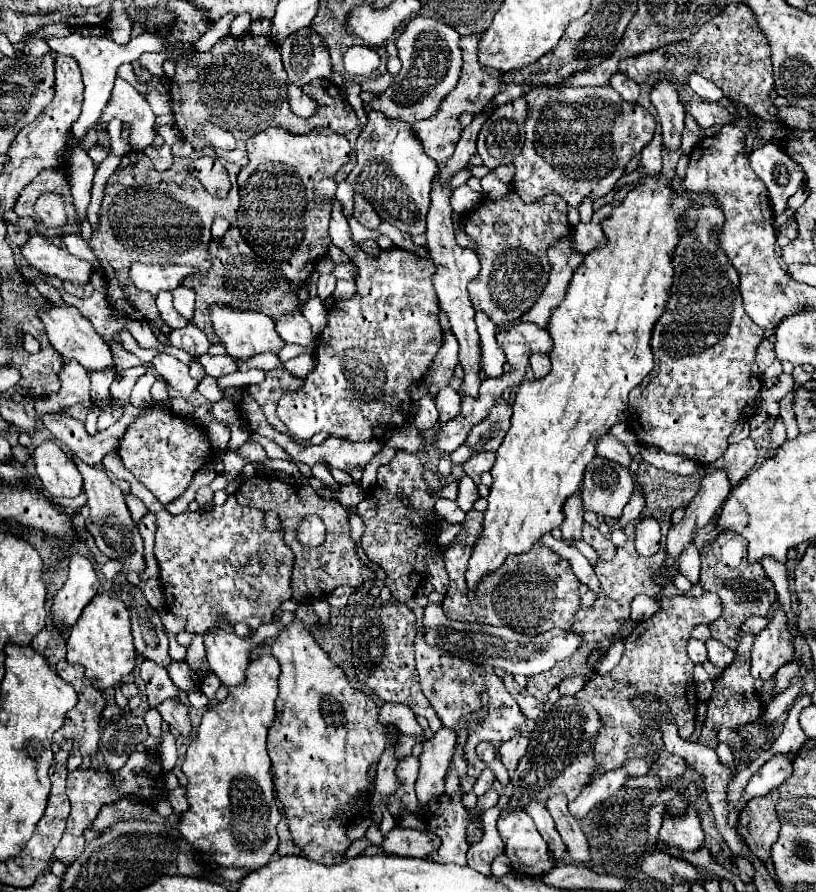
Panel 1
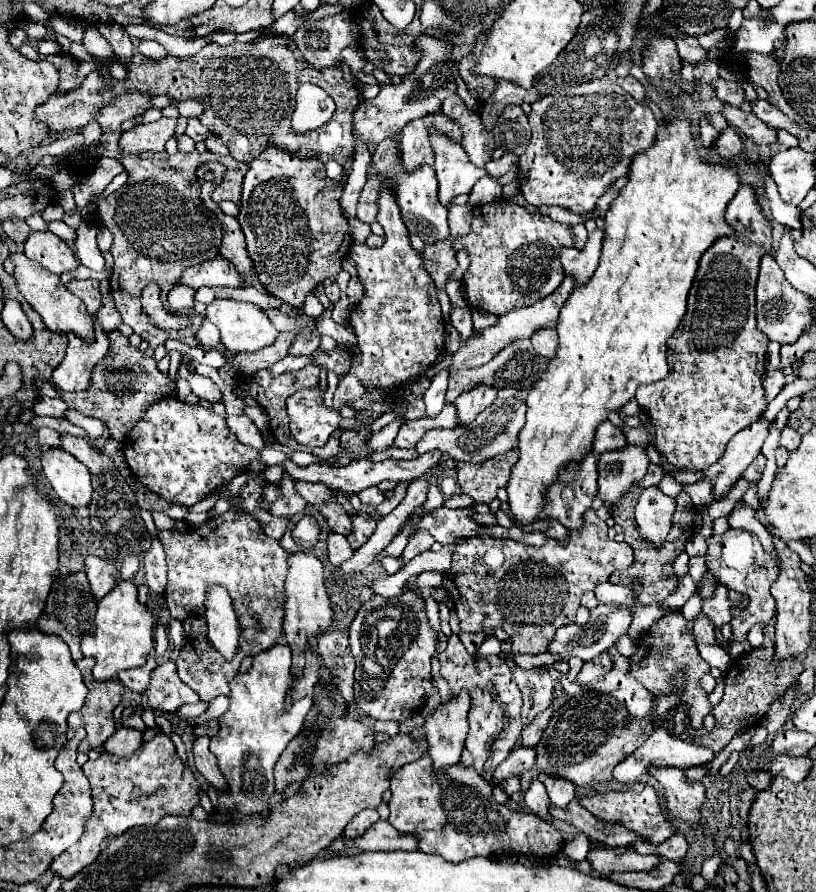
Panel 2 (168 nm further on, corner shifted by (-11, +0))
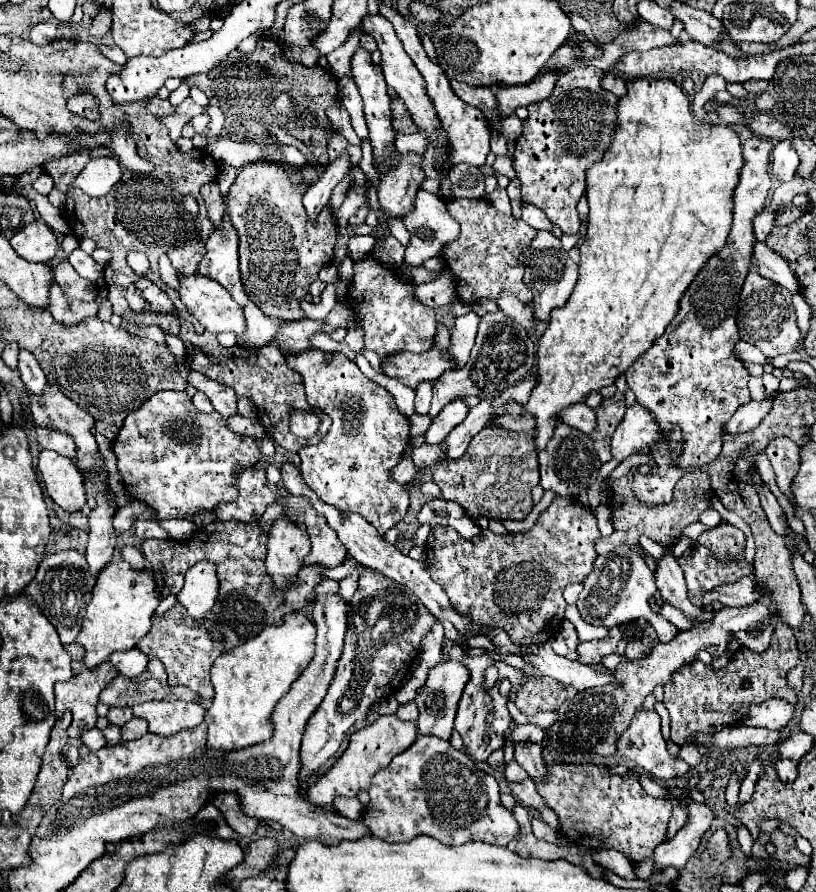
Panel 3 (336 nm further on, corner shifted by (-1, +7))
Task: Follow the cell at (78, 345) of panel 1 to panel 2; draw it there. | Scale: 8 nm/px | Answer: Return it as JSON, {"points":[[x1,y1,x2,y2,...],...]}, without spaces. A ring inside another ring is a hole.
{"points":[[11,253,11,261,15,265,13,277,17,283,17,289,27,299,27,303,43,317,45,325,51,331,57,331,57,333,73,331,75,335,79,335,87,341,93,339,93,325,91,325,93,317,87,315,83,303,71,291,67,291,67,287,59,279,59,275,51,275,49,271,43,271,43,267,39,267,39,263,31,263,31,259,27,259,23,253]]}

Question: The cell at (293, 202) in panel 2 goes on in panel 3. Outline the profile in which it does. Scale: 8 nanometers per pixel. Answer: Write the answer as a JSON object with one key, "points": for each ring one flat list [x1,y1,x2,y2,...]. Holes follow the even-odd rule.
{"points":[[255,160,239,168,235,182,229,188,227,196,227,212,239,234,239,268,245,292,251,302,257,304,267,316,275,316,279,320,299,320,305,318,299,308,299,300,309,292,309,284,317,278,319,270,333,260,333,248,337,242,337,224,331,216,329,208,323,208,313,224,303,206,303,194,307,188,319,178,313,166,303,166,301,174,297,170,289,170,285,164,275,164,269,160]]}

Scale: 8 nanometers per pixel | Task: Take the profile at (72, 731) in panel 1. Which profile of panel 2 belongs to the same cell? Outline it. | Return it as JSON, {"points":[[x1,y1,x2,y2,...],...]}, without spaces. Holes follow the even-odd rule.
{"points":[[83,657,77,661,77,667,83,673,83,681,89,689,89,695,85,699,85,705,69,715,69,731,67,737,71,737,79,727,87,731,85,741,91,749,99,749,113,733,115,733,115,719,113,709,121,701,123,695,123,683,119,679,109,679,107,683,97,683,93,679,93,659]]}

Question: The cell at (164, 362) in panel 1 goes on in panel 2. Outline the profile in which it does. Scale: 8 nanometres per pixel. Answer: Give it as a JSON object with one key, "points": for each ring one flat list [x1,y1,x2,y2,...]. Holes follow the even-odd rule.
{"points":[[181,365,181,367,179,367,179,375,189,381,193,393,195,393,199,399,205,399,205,401,209,401,209,403,223,403,221,389,219,389,211,379,193,373,187,365]]}

